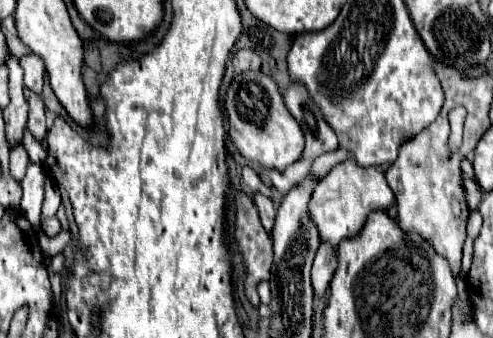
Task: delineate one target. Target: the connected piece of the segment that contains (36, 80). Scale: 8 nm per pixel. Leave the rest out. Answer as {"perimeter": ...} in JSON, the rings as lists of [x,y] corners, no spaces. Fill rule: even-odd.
{"perimeter":[[[27,53],[19,59],[19,65],[25,71],[25,85],[39,95],[41,87],[43,87],[43,75],[45,75],[43,59],[39,59],[39,55],[35,55],[35,53]]]}

